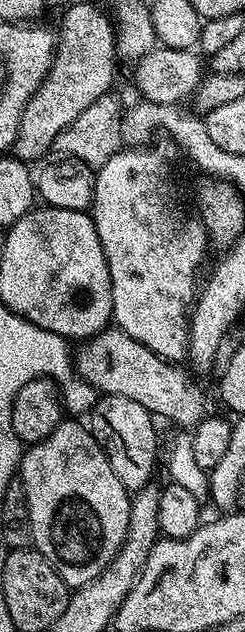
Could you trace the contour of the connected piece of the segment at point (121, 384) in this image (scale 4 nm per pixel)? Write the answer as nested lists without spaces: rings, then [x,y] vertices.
[[[107,326],[96,336],[89,338],[88,342],[81,345],[78,356],[76,352],[76,372],[87,384],[102,394],[120,394],[124,398],[132,398],[132,402],[140,402],[152,414],[159,417],[168,416],[169,420],[178,426],[187,426],[193,428],[199,423],[203,416],[207,415],[208,396],[199,384],[194,382],[195,377],[186,374],[182,368],[176,367],[159,357],[148,346],[142,345],[139,341],[133,340],[129,334],[125,333],[120,327]]]

